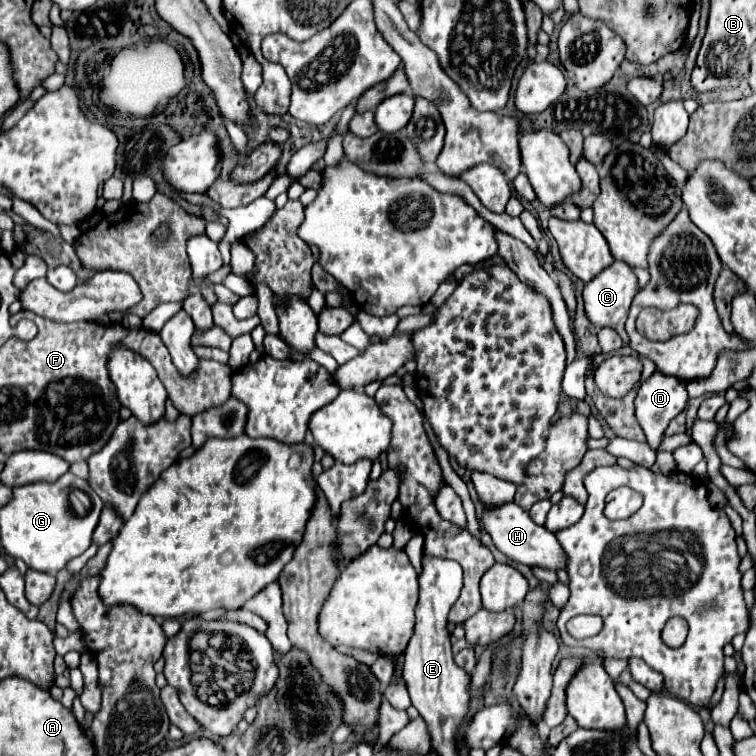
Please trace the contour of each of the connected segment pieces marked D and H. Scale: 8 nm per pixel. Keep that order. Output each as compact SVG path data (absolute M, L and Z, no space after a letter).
M653 372L649 380L639 386L635 398L635 416L647 436L647 444L657 450L665 438L669 422L685 408L685 382L675 376Z
M515 502L501 504L497 508L481 506L479 520L481 520L483 528L489 532L497 550L501 550L507 558L527 564L527 566L541 566L541 568L551 568L551 570L565 568L565 554L563 554L563 548L559 546L557 538L545 526L535 524L529 518L527 510L521 510L521 506L517 506Z

